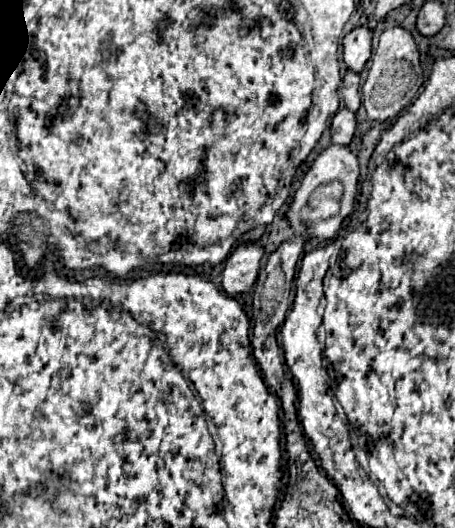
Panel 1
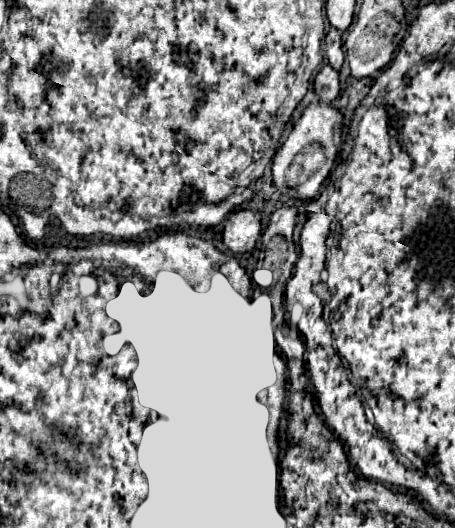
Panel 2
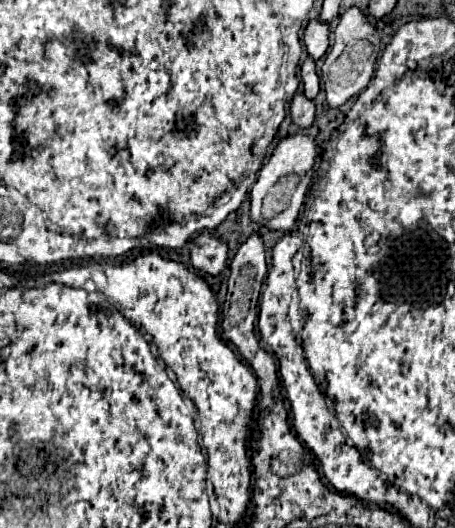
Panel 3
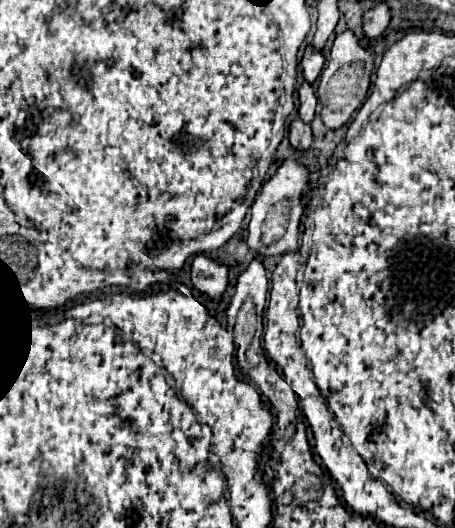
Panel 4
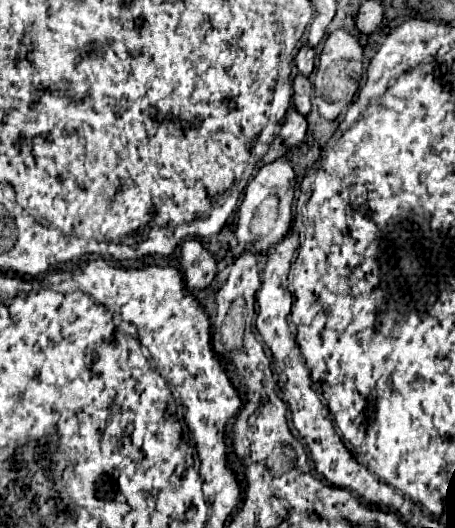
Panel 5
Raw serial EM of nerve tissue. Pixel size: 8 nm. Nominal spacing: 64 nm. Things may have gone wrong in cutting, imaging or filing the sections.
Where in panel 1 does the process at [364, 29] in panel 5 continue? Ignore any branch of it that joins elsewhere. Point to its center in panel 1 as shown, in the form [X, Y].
[431, 20]

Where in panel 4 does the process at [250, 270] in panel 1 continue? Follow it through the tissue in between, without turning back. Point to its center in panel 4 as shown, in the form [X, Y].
[211, 279]

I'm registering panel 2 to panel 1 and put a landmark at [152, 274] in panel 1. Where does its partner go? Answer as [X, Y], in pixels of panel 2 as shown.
[157, 232]

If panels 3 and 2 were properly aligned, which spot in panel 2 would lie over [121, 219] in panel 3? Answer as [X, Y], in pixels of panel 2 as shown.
[150, 199]

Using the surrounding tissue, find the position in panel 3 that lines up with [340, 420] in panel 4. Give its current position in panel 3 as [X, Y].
[331, 405]

